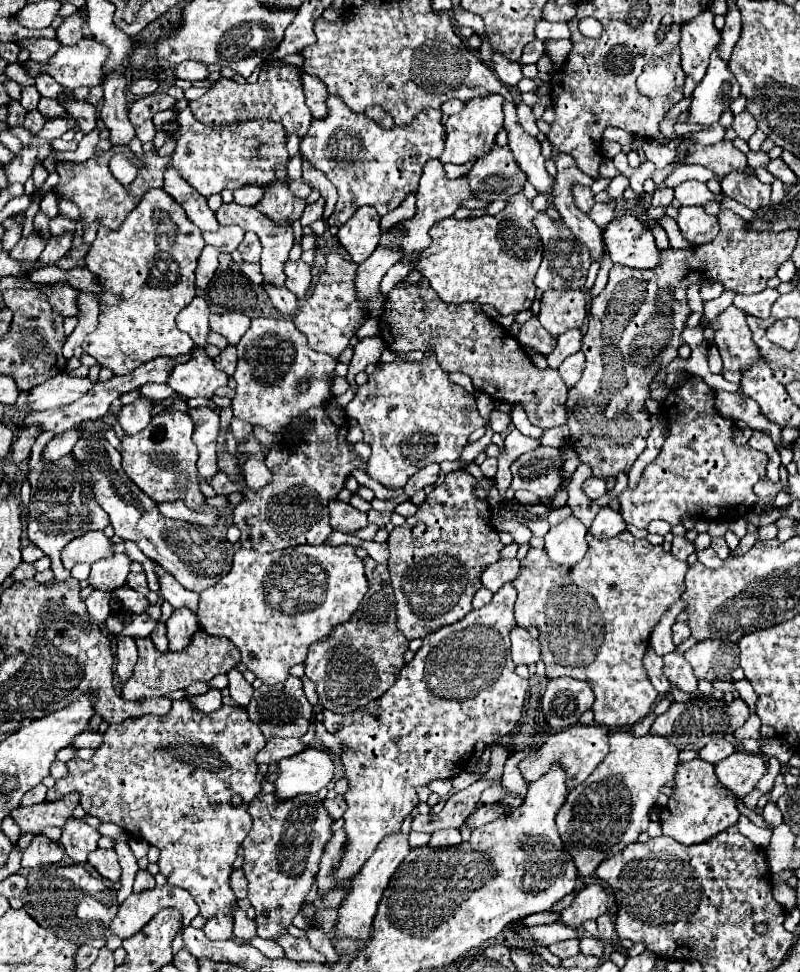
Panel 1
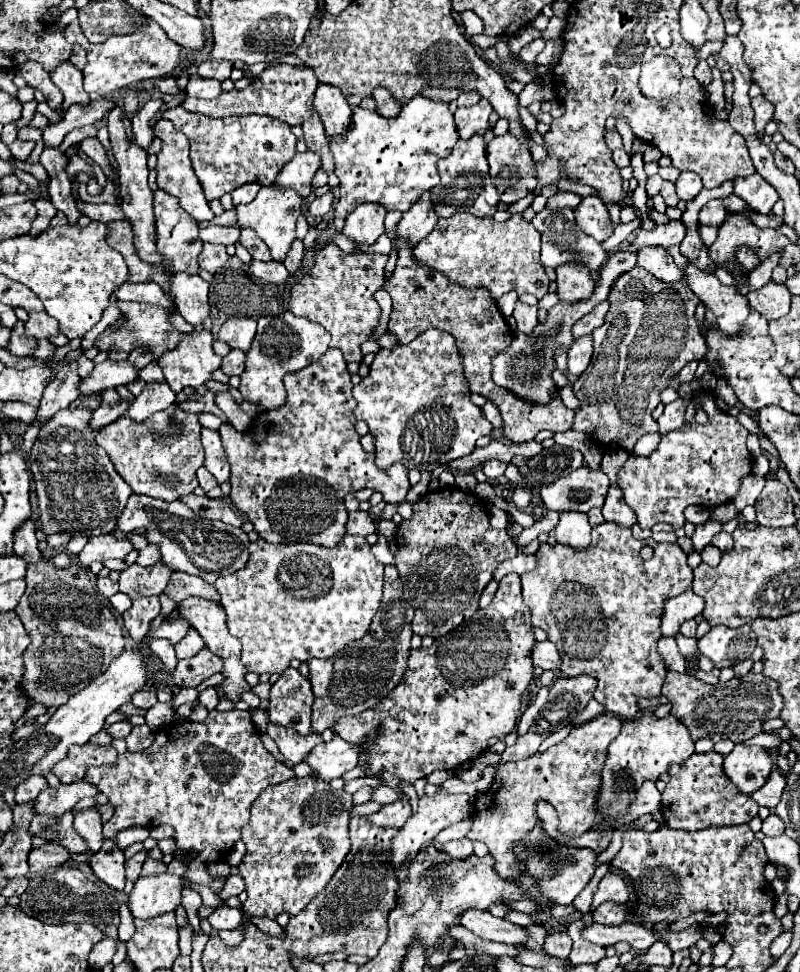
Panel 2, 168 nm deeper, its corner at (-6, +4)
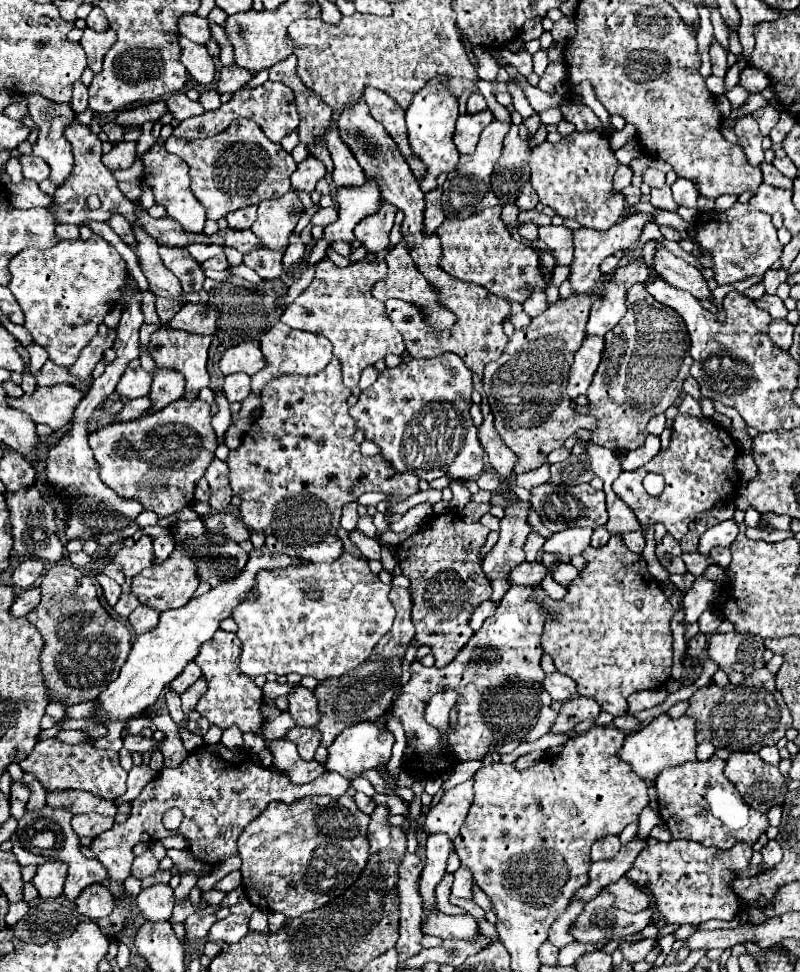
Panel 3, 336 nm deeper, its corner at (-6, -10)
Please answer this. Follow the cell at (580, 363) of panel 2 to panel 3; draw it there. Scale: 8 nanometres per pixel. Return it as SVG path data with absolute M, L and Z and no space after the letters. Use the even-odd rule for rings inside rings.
M587 336L583 340L583 346L575 352L575 362L571 364L567 384L567 394L571 398L587 392L593 374L601 362L601 352L603 352L603 338L599 336Z

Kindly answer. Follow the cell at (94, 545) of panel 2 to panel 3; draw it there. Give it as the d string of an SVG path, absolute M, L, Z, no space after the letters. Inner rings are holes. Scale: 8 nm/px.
M143 534L141 540L137 540L131 548L123 546L115 556L111 556L109 560L111 564L119 564L125 578L133 578L135 574L139 574L141 570L149 568L153 562L153 546L151 546L151 538Z

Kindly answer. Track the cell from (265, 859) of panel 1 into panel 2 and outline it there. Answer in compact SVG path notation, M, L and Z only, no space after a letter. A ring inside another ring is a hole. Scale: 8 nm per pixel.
M313 776L293 778L291 782L265 788L261 796L253 802L251 820L243 828L247 854L239 864L239 874L245 880L249 898L241 910L247 916L267 916L271 920L275 920L281 912L287 912L289 916L301 912L327 886L327 882L333 878L333 874L351 850L349 820L353 806L355 804L351 794L347 794L345 790L333 790L327 782Z

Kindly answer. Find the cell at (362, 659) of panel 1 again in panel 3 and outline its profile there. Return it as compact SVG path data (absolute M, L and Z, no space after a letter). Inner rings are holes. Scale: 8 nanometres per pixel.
M391 588L389 592L391 602L397 610L395 622L391 632L379 640L379 644L373 648L371 656L359 664L359 668L353 668L351 672L333 678L333 680L323 680L323 684L317 684L313 690L317 702L319 702L319 714L321 720L317 724L321 732L321 746L329 748L333 740L343 732L343 728L367 720L377 720L387 712L387 708L393 702L393 692L397 692L399 682L401 682L401 666L407 648L411 646L411 640L415 638L415 626L411 622L411 596L407 588Z

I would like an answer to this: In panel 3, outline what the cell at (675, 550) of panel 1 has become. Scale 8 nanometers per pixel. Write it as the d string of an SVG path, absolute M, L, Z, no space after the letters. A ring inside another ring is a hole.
M725 520L709 530L705 530L699 538L699 554L707 556L711 548L715 546L731 546L731 542L737 538L739 528L733 520Z

